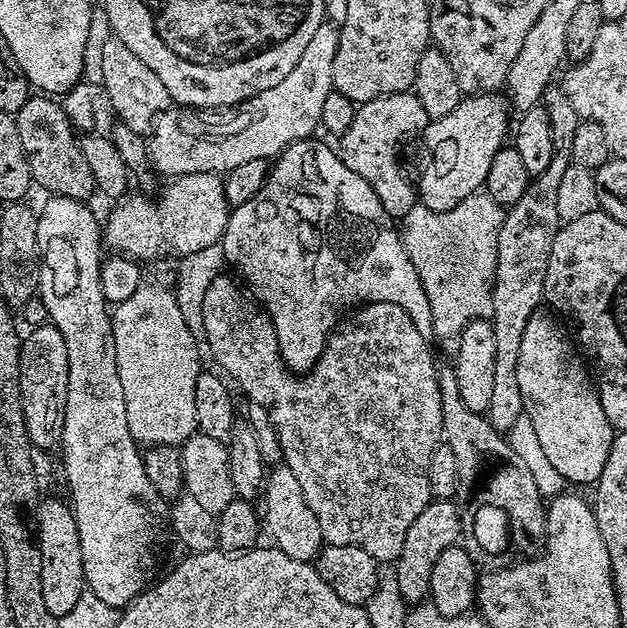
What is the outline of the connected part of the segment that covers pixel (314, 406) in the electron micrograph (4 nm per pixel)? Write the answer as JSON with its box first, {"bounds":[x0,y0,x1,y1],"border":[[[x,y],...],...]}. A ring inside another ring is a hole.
{"bounds":[204,275,443,563],"border":[[[219,275],[216,279],[212,279],[212,284],[208,286],[208,292],[204,295],[204,331],[206,332],[204,345],[210,348],[215,363],[219,365],[217,368],[235,386],[238,384],[247,393],[250,401],[259,402],[260,407],[269,409],[270,418],[276,427],[276,435],[280,439],[282,461],[300,482],[300,488],[304,491],[304,499],[308,499],[308,507],[312,507],[312,515],[316,515],[316,523],[320,523],[323,542],[328,545],[364,547],[364,551],[368,551],[368,555],[372,555],[380,563],[397,561],[404,547],[404,535],[408,535],[408,527],[412,527],[416,515],[420,515],[420,511],[424,511],[426,504],[432,500],[428,483],[428,459],[432,459],[432,451],[436,451],[436,447],[443,440],[442,392],[438,382],[439,366],[434,365],[434,353],[430,350],[431,342],[424,335],[420,335],[420,331],[416,331],[416,323],[412,323],[410,316],[400,307],[392,303],[372,303],[361,306],[357,311],[351,312],[349,316],[339,321],[330,333],[320,359],[309,373],[305,375],[291,373],[282,362],[282,356],[276,343],[276,331],[265,308],[233,276],[230,276],[231,278],[226,276]]]}

